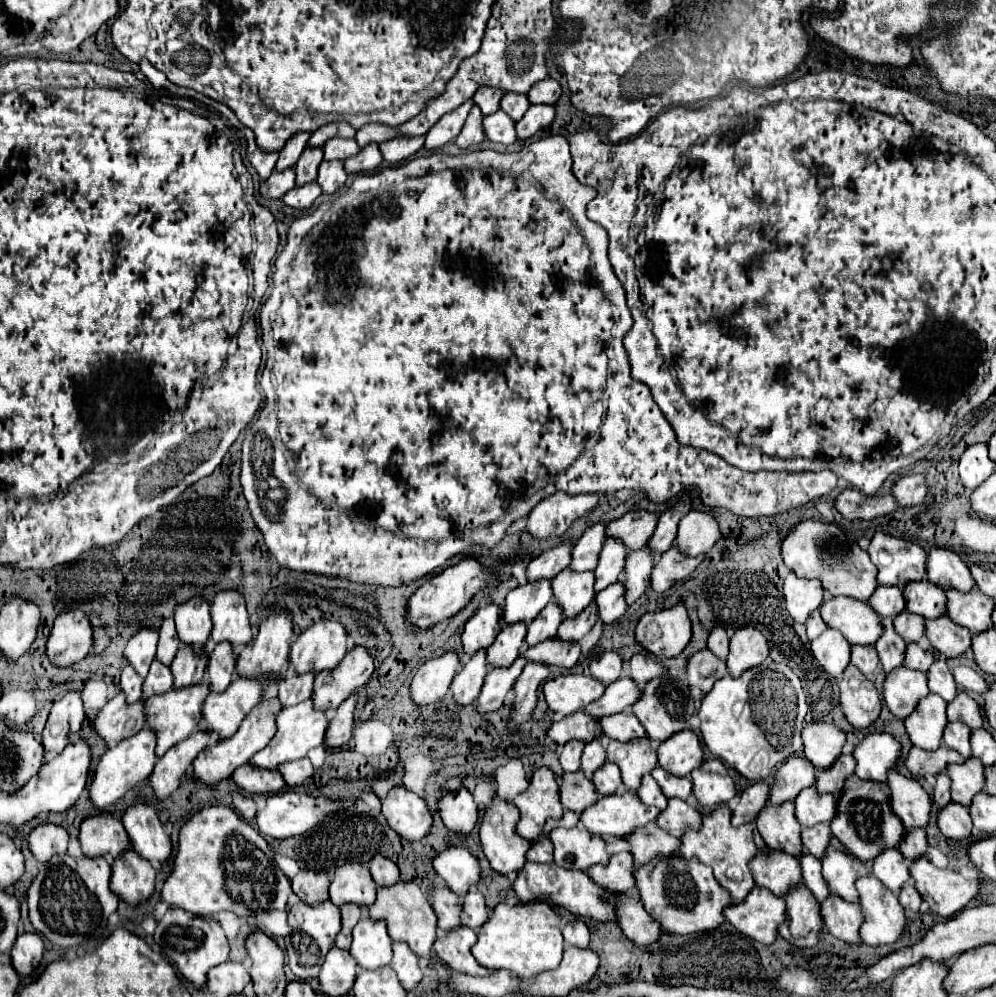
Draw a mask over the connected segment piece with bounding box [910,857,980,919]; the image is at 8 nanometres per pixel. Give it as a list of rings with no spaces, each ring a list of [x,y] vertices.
[[[920,857],[910,863],[910,875],[916,881],[916,889],[922,895],[922,899],[930,905],[930,911],[948,919],[960,913],[980,891],[980,881],[968,881],[960,873],[950,869],[938,869],[934,867],[926,857]]]

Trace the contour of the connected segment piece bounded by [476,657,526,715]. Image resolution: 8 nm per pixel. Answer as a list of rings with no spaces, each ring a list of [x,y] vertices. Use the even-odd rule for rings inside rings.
[[[518,657],[512,667],[508,669],[492,669],[488,671],[488,675],[484,677],[484,685],[482,685],[482,691],[476,699],[476,711],[480,715],[484,713],[492,713],[496,709],[500,709],[504,705],[504,699],[506,699],[506,693],[512,689],[516,677],[522,673],[526,665],[526,659],[524,657]]]

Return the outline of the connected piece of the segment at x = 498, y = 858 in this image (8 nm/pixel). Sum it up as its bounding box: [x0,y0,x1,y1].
[480,797,530,875]

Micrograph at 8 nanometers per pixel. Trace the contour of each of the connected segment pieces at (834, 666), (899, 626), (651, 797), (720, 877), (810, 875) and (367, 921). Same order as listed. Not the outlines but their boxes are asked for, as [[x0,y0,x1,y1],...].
[[812,629,850,677],[894,611,924,643],[636,775,668,811],[678,805,758,901],[800,853,832,903],[350,917,392,969]]

